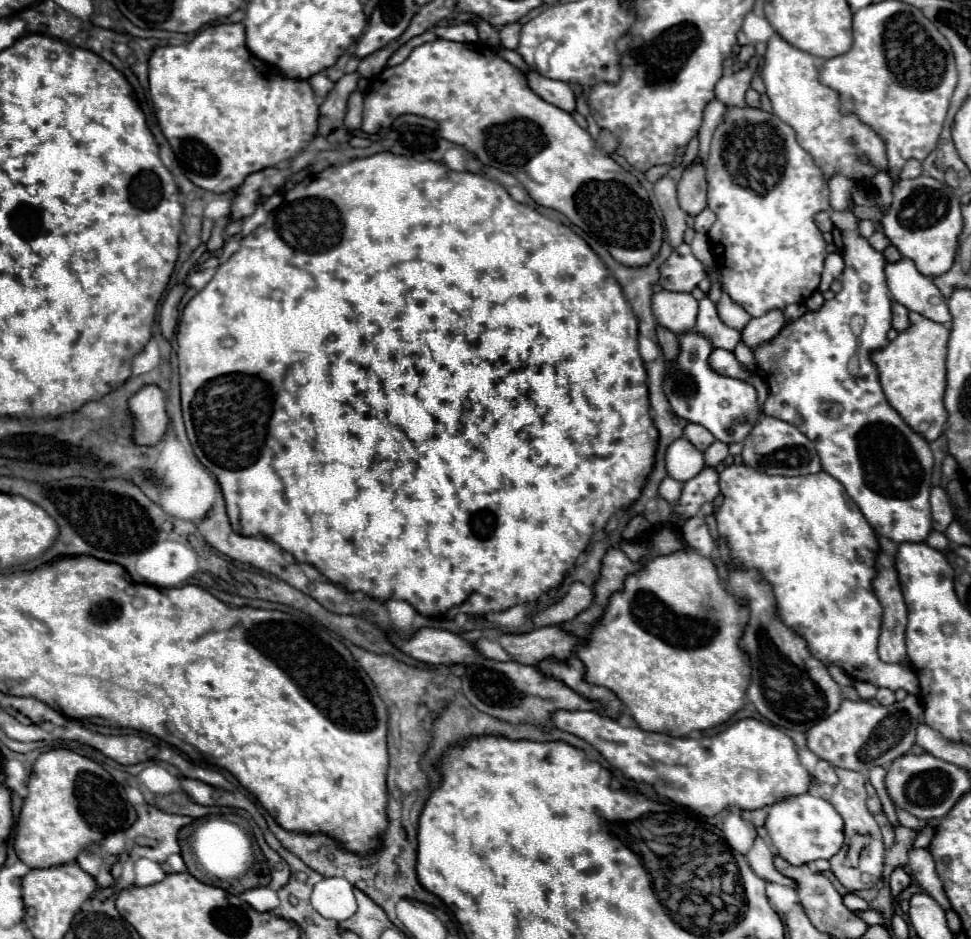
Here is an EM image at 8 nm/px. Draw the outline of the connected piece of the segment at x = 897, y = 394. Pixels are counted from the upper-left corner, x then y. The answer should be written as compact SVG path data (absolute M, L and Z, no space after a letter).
M909 312L909 328L899 332L883 350L873 354L873 362L879 368L879 378L889 404L903 416L903 420L917 430L925 440L941 436L947 422L947 410L943 406L945 394L945 358L947 358L949 330L945 324L933 322L917 312Z

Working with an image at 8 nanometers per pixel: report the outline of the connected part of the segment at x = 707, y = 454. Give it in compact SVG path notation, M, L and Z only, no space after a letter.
M713 442L704 452L705 466L715 468L719 462L723 462L729 454L729 446L723 446L723 442Z

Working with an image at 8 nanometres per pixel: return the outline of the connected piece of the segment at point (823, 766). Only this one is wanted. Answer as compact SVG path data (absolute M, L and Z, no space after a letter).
M819 760L819 762L817 762L813 776L815 776L815 780L819 780L819 782L827 782L827 784L837 784L837 782L839 782L833 764L827 762L827 760Z

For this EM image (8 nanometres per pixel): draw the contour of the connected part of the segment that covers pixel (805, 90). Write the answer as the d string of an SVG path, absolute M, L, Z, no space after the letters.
M775 34L767 42L761 76L767 86L767 96L773 104L773 112L795 128L799 144L815 158L815 164L823 168L825 178L841 172L847 178L853 178L853 174L857 174L857 178L853 180L867 180L887 166L885 142L853 114L841 114L839 96L835 94L835 90L819 82L815 58L811 54L793 48L787 40Z

